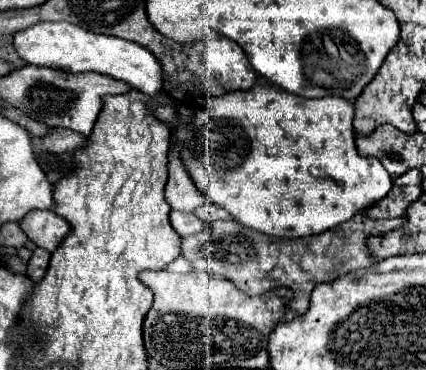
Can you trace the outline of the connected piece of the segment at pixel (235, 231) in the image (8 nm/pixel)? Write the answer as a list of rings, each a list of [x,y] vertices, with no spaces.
[[[363,213],[313,237],[279,239],[241,227],[237,221],[215,221],[197,237],[183,237],[183,257],[191,261],[195,271],[209,271],[231,279],[241,291],[251,295],[267,293],[273,287],[291,287],[293,299],[289,307],[299,315],[309,311],[309,297],[315,283],[329,283],[341,275],[373,265],[367,239],[387,231],[391,221],[373,221]]]

